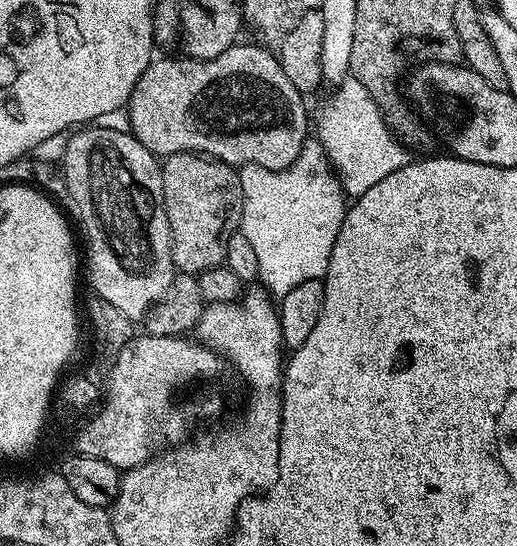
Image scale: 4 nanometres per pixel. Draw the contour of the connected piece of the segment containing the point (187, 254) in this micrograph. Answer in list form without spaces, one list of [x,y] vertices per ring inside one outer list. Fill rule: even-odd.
[[[170,154],[163,159],[162,192],[164,211],[172,233],[172,264],[179,273],[199,275],[215,266],[224,265],[226,244],[230,236],[237,233],[242,222],[244,197],[237,167],[215,161],[202,154]]]

